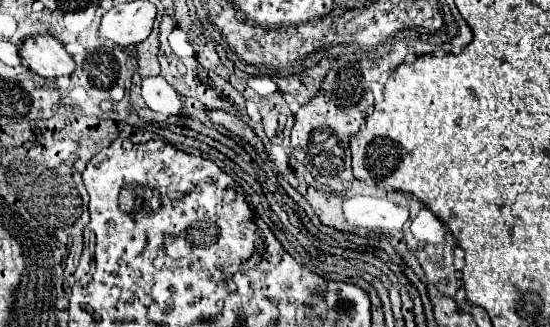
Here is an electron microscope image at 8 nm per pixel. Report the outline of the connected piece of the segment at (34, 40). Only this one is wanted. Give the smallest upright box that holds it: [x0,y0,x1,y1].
[20,35,74,77]

